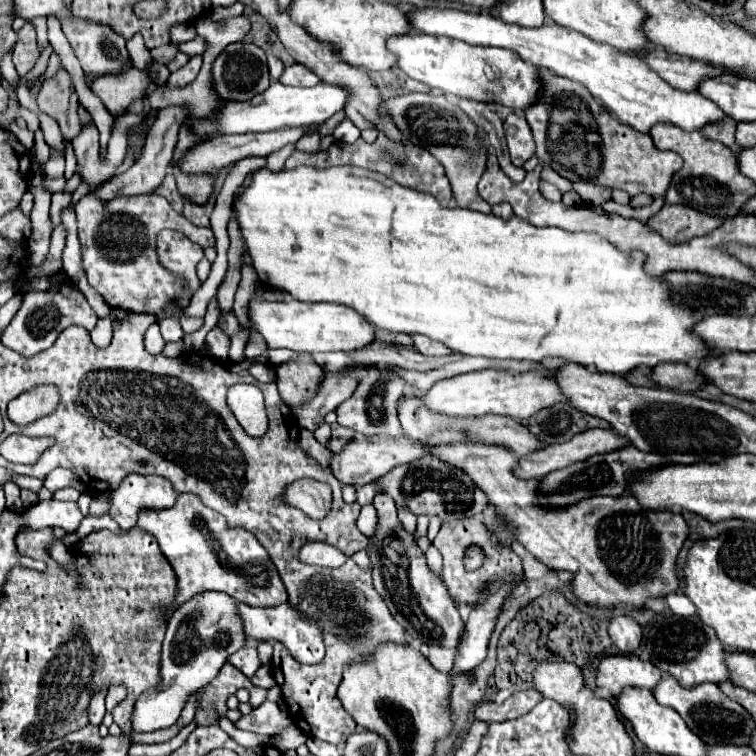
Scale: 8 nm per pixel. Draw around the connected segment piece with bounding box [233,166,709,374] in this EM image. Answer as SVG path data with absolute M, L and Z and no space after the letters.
M297 166L281 172L271 172L267 168L253 170L251 184L239 196L235 196L233 216L241 228L245 248L261 282L287 290L301 302L331 302L349 306L369 324L381 330L425 334L443 342L453 352L485 358L525 358L533 362L539 362L545 356L561 356L567 362L595 366L605 374L627 374L637 366L653 368L659 362L689 362L691 358L703 358L709 352L709 348L695 334L691 334L691 326L697 322L691 310L683 310L683 306L671 306L671 300L667 298L667 286L663 286L659 278L651 278L643 272L643 256L639 252L627 256L615 250L615 246L611 246L605 238L593 234L569 234L559 228L537 228L517 216L513 216L509 222L503 222L495 214L483 214L467 208L443 208L429 194L399 186L379 173L361 174L361 168L355 166L331 166L325 170L313 166Z

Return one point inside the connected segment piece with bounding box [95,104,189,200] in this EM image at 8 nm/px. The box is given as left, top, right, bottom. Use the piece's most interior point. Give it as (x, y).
(147, 173)

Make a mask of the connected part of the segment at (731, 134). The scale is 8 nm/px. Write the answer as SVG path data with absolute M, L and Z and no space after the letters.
M725 116L719 122L709 122L707 126L703 126L703 134L711 140L723 142L725 146L733 146L735 144L735 126L737 122L731 116Z

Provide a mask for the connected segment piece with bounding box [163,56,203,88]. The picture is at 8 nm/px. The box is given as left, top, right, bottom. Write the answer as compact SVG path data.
M193 56L191 64L183 66L177 72L171 72L171 76L167 78L167 82L163 86L165 88L185 88L185 86L189 86L193 82L193 78L199 74L201 64L203 64L203 58L201 56Z

